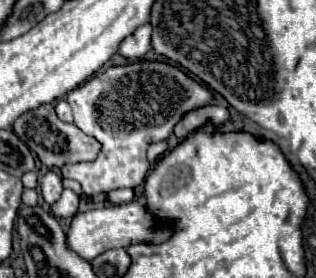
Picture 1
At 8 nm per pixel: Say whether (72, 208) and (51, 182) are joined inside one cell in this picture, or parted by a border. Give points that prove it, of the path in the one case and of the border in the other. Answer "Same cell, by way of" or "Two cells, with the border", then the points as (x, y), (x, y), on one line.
Two cells, with the border (50, 206), (51, 204), (56, 203), (56, 201), (58, 201), (58, 199), (62, 196), (63, 189)

